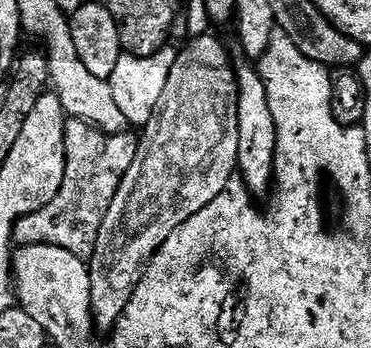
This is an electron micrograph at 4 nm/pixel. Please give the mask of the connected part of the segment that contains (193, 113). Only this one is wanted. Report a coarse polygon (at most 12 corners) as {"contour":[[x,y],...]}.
{"contour":[[175,55],[87,259],[115,327],[238,170],[234,62]]}

